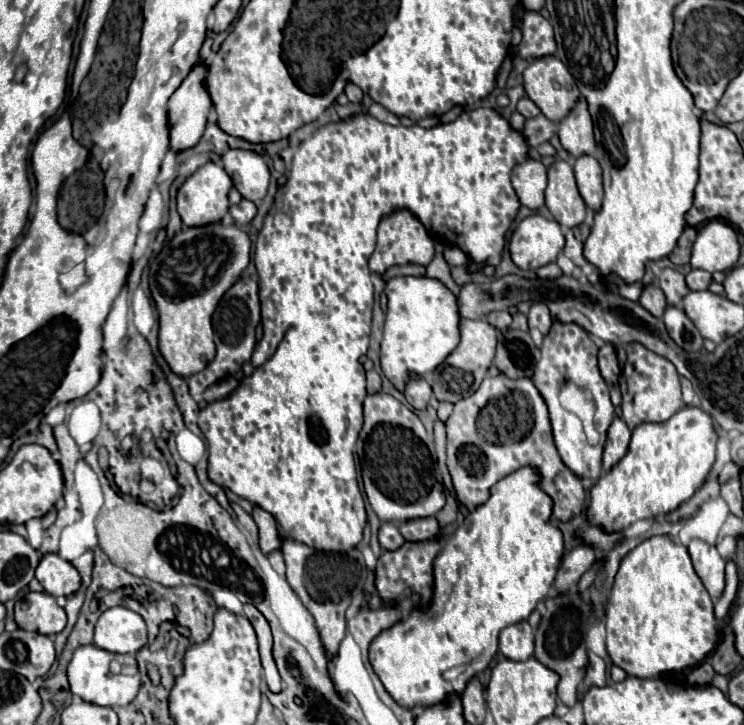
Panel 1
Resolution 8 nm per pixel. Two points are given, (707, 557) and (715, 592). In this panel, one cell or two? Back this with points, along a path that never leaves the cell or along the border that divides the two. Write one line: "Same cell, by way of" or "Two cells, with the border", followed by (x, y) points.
Same cell, by way of (714, 569)

